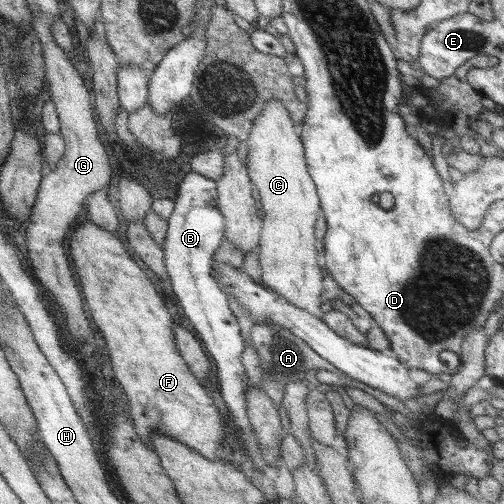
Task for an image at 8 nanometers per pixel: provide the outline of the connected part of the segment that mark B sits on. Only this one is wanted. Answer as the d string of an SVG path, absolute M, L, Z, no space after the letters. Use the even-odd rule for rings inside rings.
M191 171L180 182L175 207L167 218L167 233L163 240L165 253L165 269L169 281L174 288L176 298L184 316L196 329L196 336L205 344L210 360L214 360L218 370L218 384L220 394L227 409L230 411L233 424L240 428L244 444L248 449L246 456L258 468L264 470L267 462L262 458L257 438L251 429L246 414L246 392L248 392L247 375L244 371L241 354L244 342L240 335L240 327L236 316L228 305L229 294L217 283L214 276L214 252L224 240L224 217L217 207L216 181L208 180L204 176Z

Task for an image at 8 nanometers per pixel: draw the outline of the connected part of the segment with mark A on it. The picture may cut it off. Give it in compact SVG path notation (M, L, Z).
M268 321L254 323L250 332L250 340L257 354L261 356L260 366L267 369L276 378L276 381L284 384L284 386L287 382L301 379L307 370L328 370L328 372L336 370L335 366L328 364L303 340L276 323L269 323Z

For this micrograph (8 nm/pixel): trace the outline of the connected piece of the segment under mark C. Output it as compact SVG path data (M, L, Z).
M270 99L268 104L262 108L258 118L254 120L254 126L252 126L248 142L246 142L248 145L248 176L257 194L259 205L265 212L258 244L261 279L264 285L277 292L296 308L301 308L316 318L322 319L325 312L322 311L323 302L320 294L324 290L322 279L325 271L321 266L318 250L316 250L318 240L314 236L314 223L318 220L321 206L314 182L308 174L299 124L292 122L288 110L280 102L281 100L278 99Z

